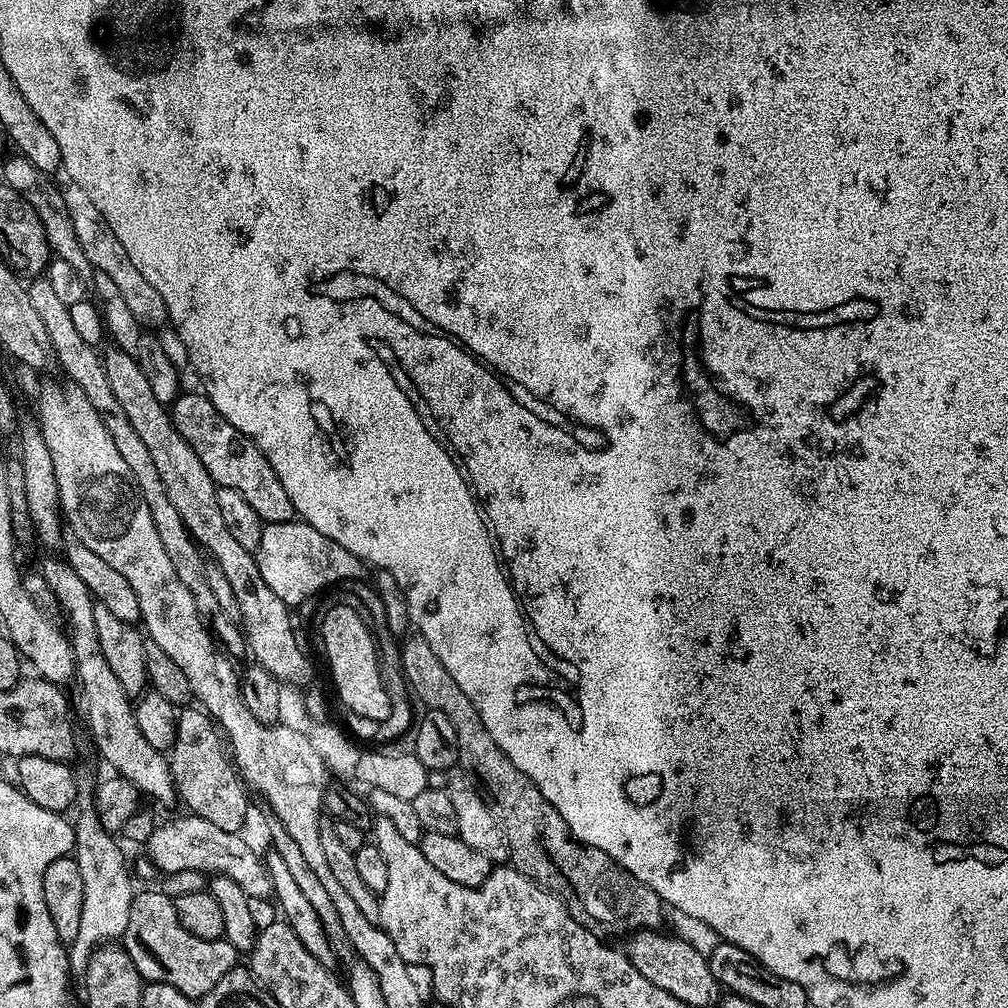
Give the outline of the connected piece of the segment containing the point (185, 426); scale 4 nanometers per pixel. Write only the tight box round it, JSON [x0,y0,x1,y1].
[170,391,294,524]

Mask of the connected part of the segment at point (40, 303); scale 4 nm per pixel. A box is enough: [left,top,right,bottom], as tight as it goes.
[27,278,126,452]

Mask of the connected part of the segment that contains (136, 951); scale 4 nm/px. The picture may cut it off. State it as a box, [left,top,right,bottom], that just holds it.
[122,891,238,1001]

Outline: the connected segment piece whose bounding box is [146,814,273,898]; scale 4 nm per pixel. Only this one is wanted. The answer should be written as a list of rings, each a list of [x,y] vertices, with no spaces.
[[[183,814],[177,820],[168,820],[151,829],[146,856],[161,873],[163,872],[208,872],[234,878],[248,896],[269,898],[273,895],[272,879],[268,877],[268,865],[256,857],[256,852],[243,840],[240,832],[221,830],[214,822]]]

